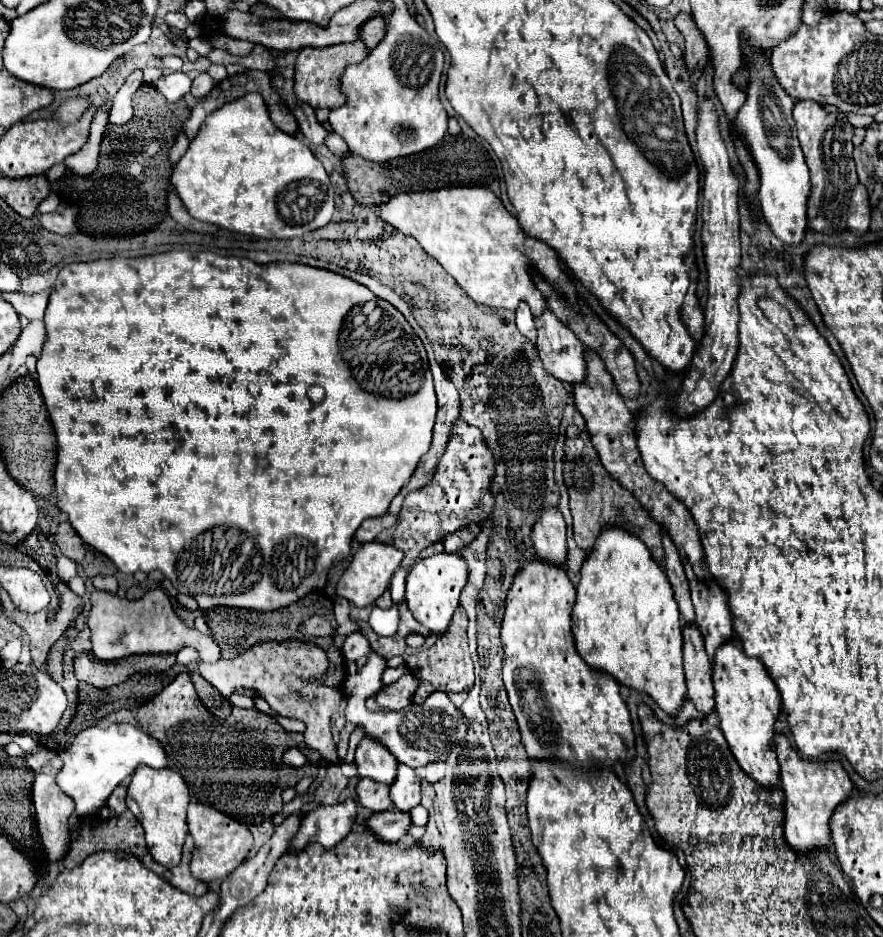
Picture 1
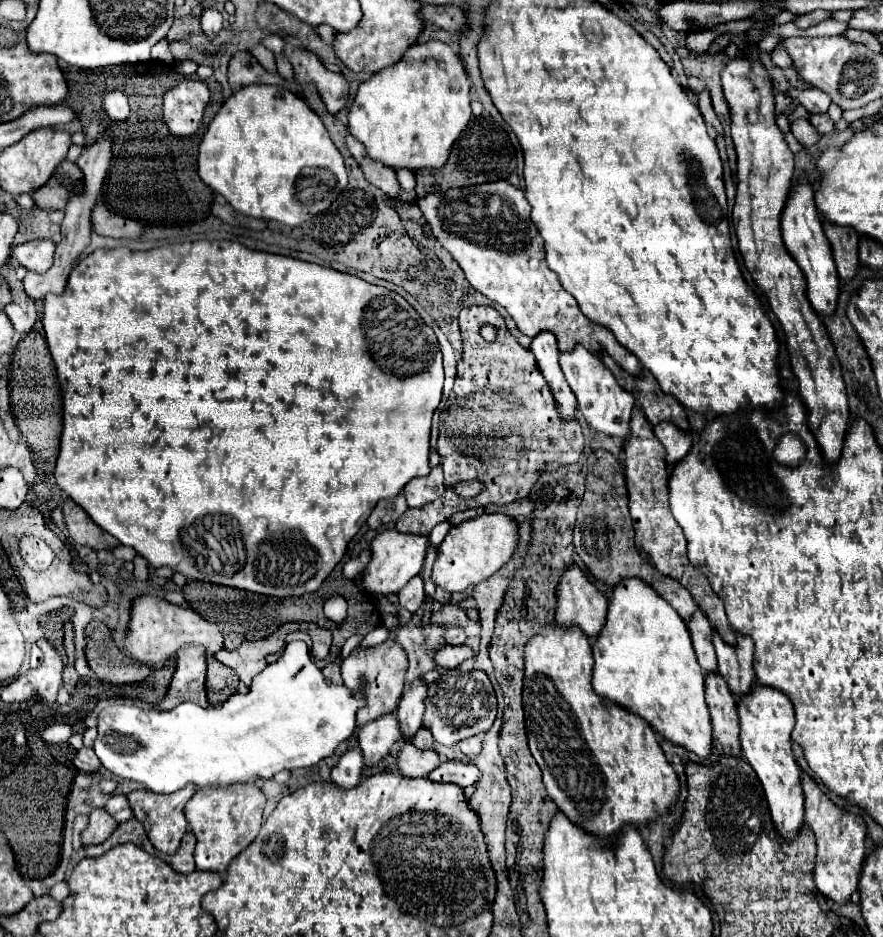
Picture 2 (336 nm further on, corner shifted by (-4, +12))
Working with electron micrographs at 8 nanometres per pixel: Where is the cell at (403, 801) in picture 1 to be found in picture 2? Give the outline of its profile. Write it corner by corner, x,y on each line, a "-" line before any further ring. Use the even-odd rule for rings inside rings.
417,677
411,685
405,687
403,697
397,705
397,717
403,731
403,741
411,743
411,737
421,727
423,711
425,711
425,697
427,697
427,683
423,677

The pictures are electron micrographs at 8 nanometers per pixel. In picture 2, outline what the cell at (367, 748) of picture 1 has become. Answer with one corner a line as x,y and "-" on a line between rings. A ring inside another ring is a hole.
387,639
375,647
355,647
351,651
351,655
343,661
343,667
341,667
341,675
343,675
343,683
355,691
355,687
359,687
359,681
361,677
365,677
367,681
367,691
365,691
365,707
359,711
357,715
357,725
365,725
367,721
373,721
389,711
393,711
399,703
399,697
403,693
403,677
405,677
405,671
409,667
409,659
407,659
407,653
403,651
403,647
395,641
395,639

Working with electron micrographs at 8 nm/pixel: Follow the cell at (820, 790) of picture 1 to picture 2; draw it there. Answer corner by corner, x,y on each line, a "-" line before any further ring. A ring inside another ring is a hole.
803,773
805,791
805,823
817,837
817,865
815,865
815,885
821,895
825,895
833,905
845,905
851,895
859,889
859,877
865,861
865,835
867,825
861,815
847,813
833,805
833,801
819,789
819,785

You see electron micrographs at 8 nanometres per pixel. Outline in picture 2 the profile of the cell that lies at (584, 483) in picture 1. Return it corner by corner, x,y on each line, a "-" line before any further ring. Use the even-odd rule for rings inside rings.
595,451
595,455
589,461
589,473
585,481
585,497
579,505
577,523
573,529
575,535
575,551
583,559
589,575
593,579
599,579
605,583
607,589
615,589
623,579
637,577
651,585
687,623
697,605
687,589
679,581
673,581
671,577
665,577
659,573
651,563
643,561
643,557
635,549
633,541
633,523
629,515
629,495
627,495
627,483
623,465
617,463
617,459
607,451

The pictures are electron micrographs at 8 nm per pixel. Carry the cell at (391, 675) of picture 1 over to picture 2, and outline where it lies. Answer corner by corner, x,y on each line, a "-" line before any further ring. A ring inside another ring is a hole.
449,627
445,631
445,641
449,645
463,645
467,641
467,635
465,635
465,631
461,627

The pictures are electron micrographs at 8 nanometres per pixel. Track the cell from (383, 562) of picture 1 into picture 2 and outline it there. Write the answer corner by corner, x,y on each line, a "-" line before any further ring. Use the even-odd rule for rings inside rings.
389,529
389,531
383,531
381,535
377,535
371,543
371,551
373,551
371,563
363,571
365,589
369,593
381,593
381,595
397,593
399,589
403,589
409,583
409,579
413,579
415,575
421,573
421,569
425,565
427,547
429,547
429,537
411,537
411,535
399,533
395,529

